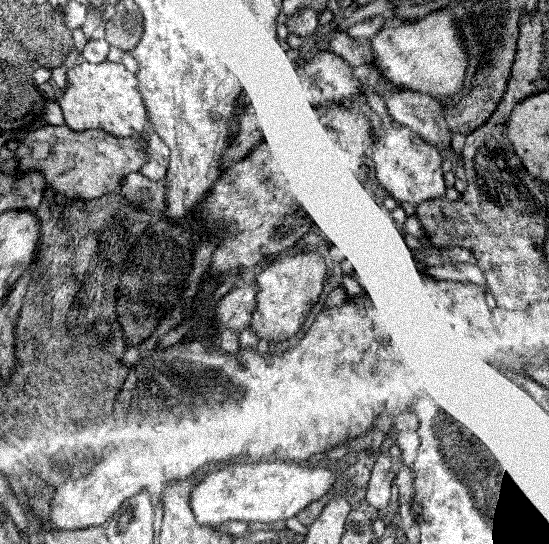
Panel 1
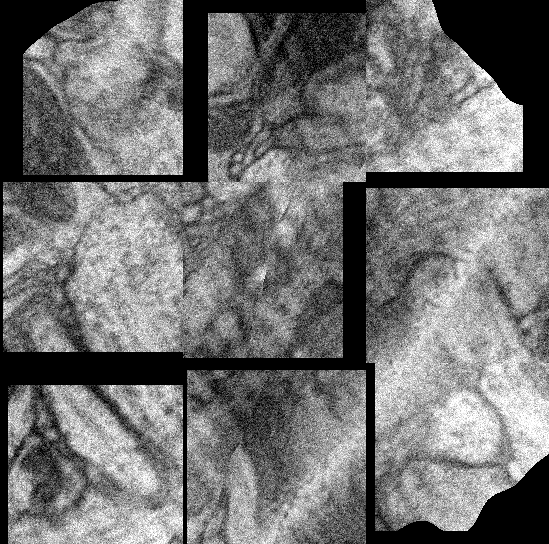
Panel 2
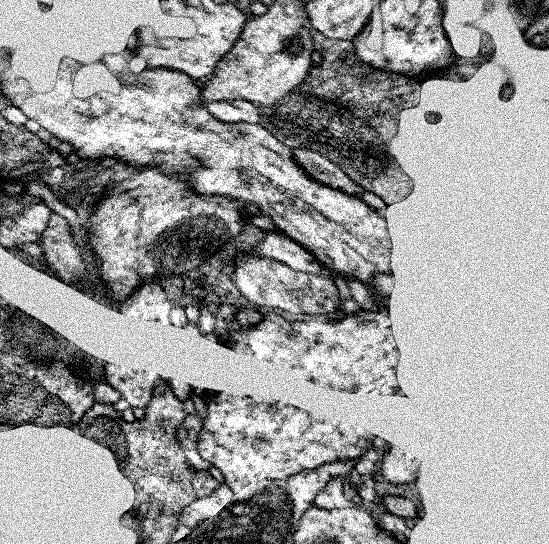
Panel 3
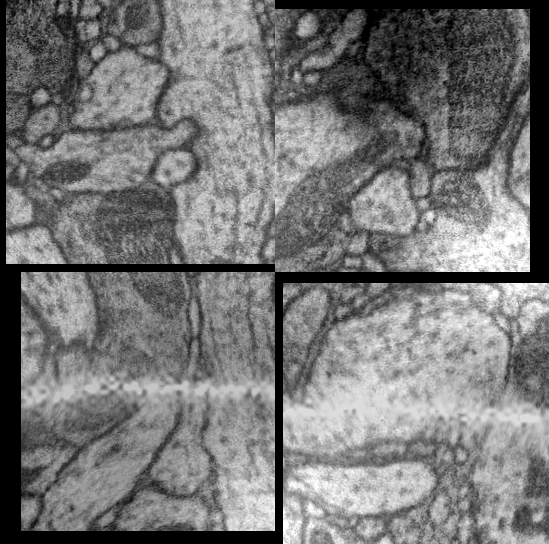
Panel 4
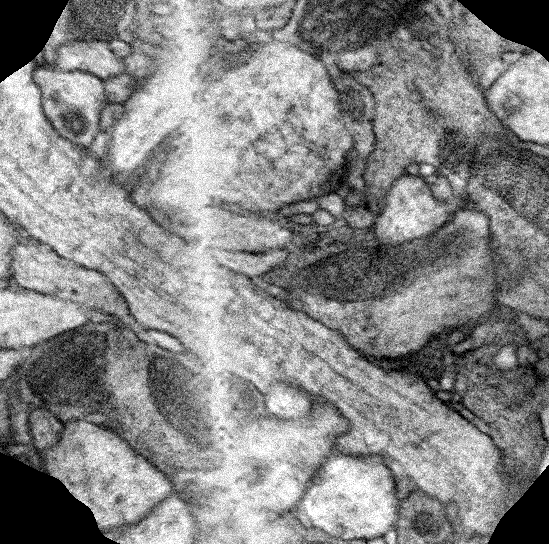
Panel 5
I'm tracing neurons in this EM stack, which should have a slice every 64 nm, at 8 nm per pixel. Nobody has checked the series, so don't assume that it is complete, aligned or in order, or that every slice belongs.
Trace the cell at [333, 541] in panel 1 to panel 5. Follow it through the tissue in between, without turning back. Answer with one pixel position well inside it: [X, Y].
[95, 56]

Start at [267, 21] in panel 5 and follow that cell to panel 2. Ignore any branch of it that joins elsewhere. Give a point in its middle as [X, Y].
[49, 255]

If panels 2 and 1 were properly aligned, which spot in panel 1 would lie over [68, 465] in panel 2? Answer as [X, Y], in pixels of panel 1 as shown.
[265, 534]

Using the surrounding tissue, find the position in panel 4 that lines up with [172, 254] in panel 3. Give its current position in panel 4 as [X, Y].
[316, 211]

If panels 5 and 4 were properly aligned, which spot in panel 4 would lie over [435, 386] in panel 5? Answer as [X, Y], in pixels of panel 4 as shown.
[274, 55]

